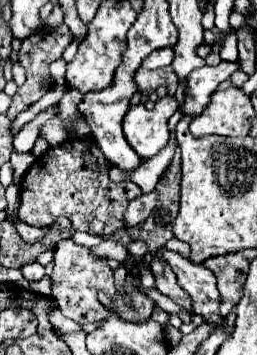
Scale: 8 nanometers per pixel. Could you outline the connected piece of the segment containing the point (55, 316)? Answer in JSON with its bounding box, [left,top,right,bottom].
[49,307,81,333]

